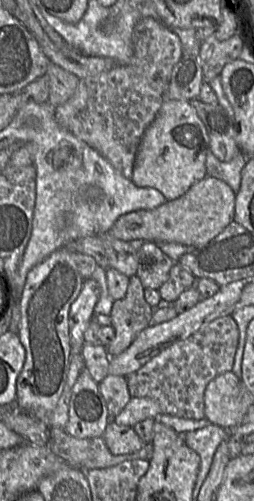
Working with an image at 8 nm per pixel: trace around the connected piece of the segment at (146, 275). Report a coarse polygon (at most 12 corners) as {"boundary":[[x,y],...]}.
{"boundary":[[154,241],[138,251],[136,275],[145,289],[159,289],[175,261]]}

